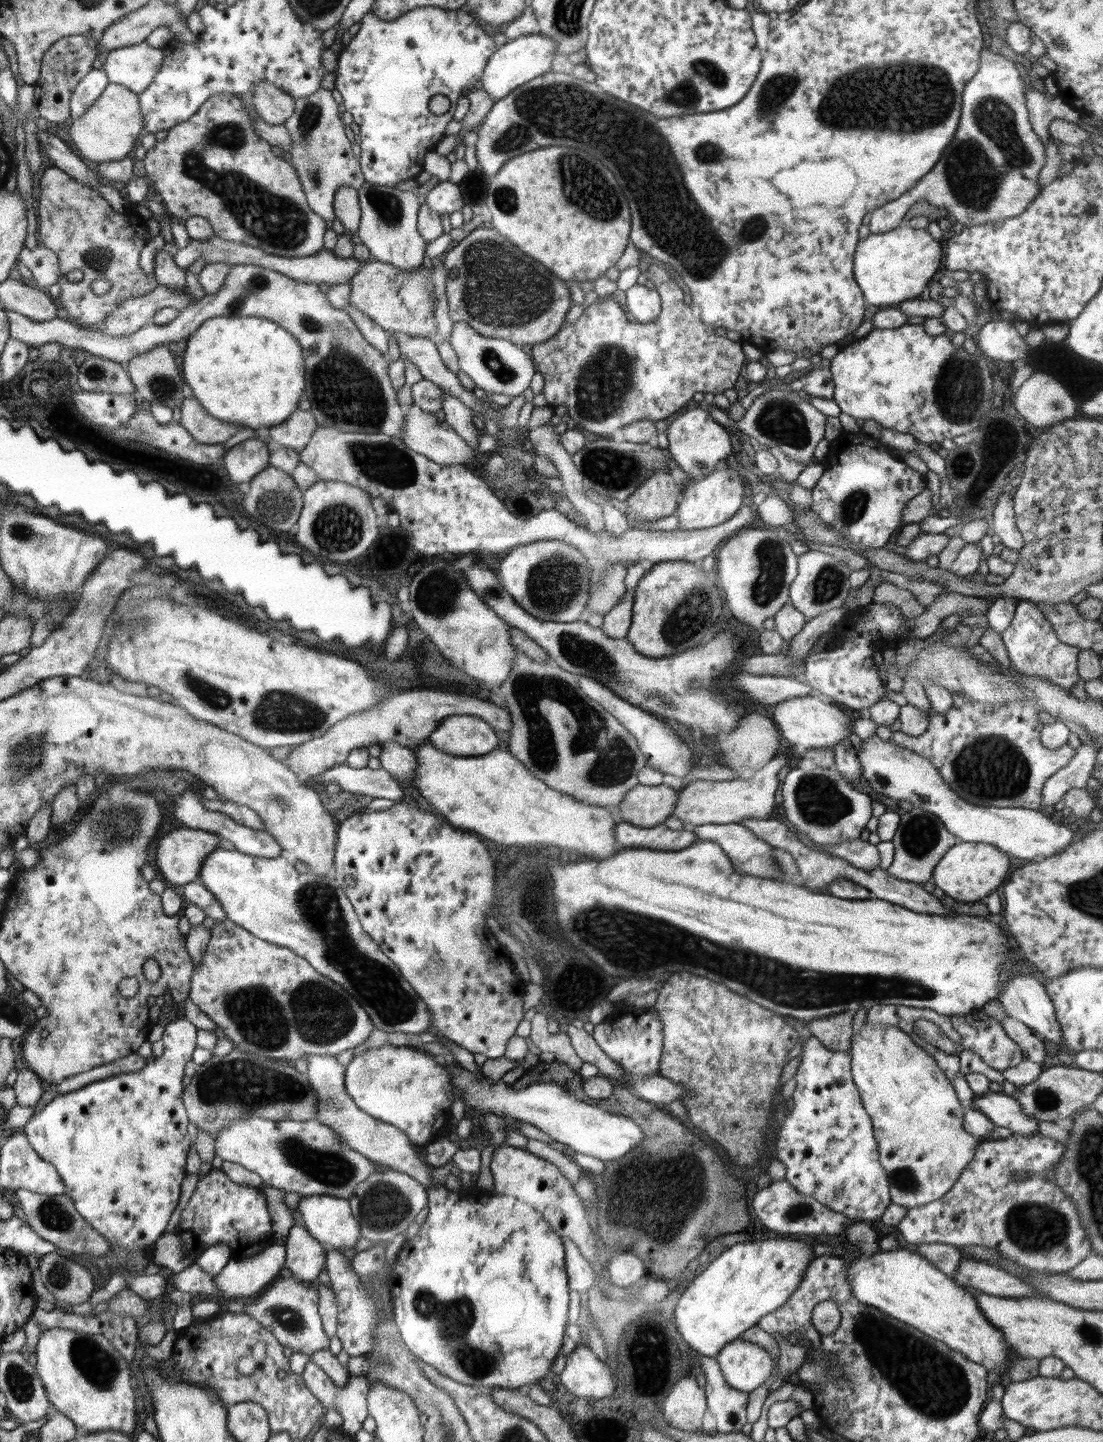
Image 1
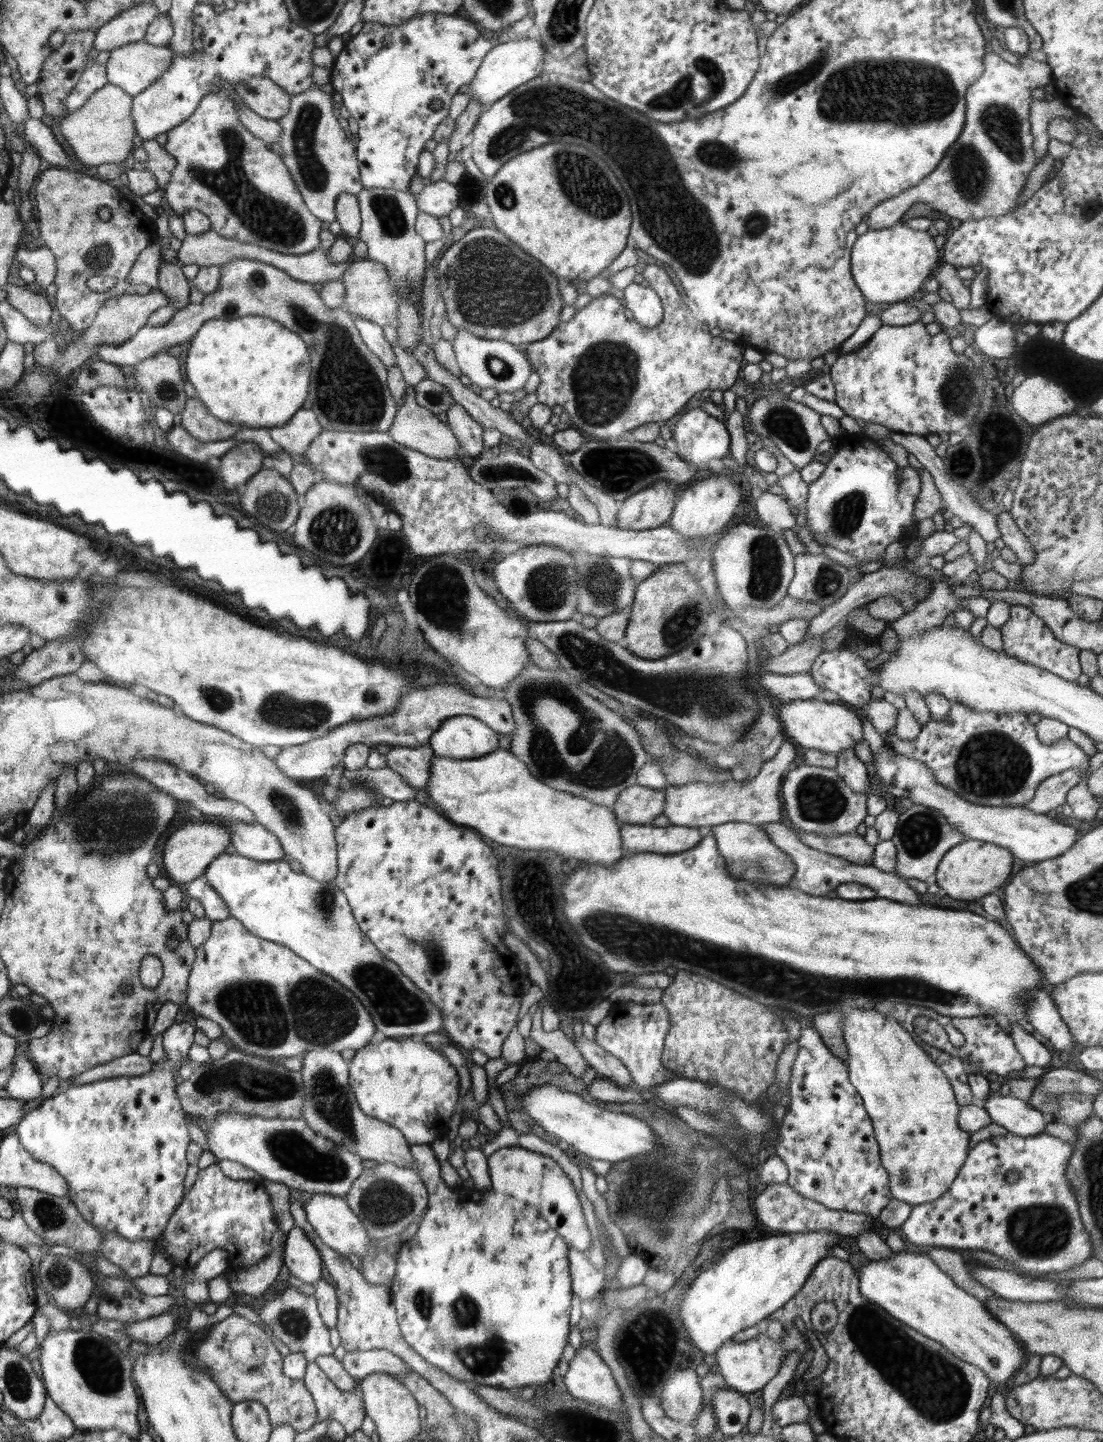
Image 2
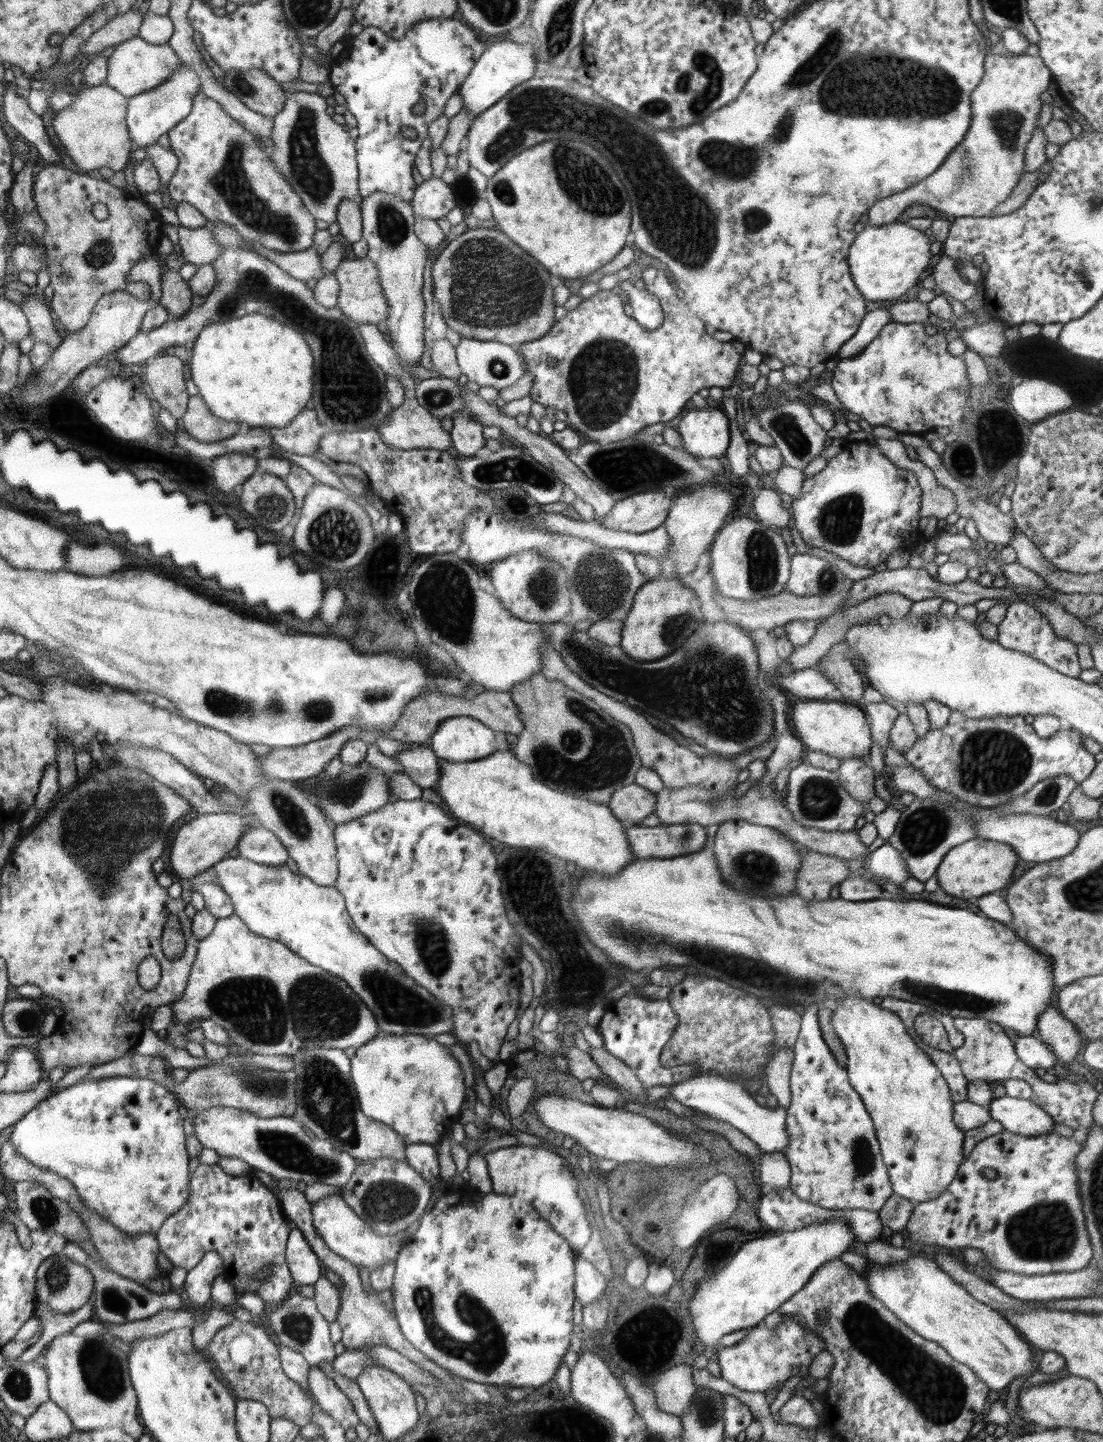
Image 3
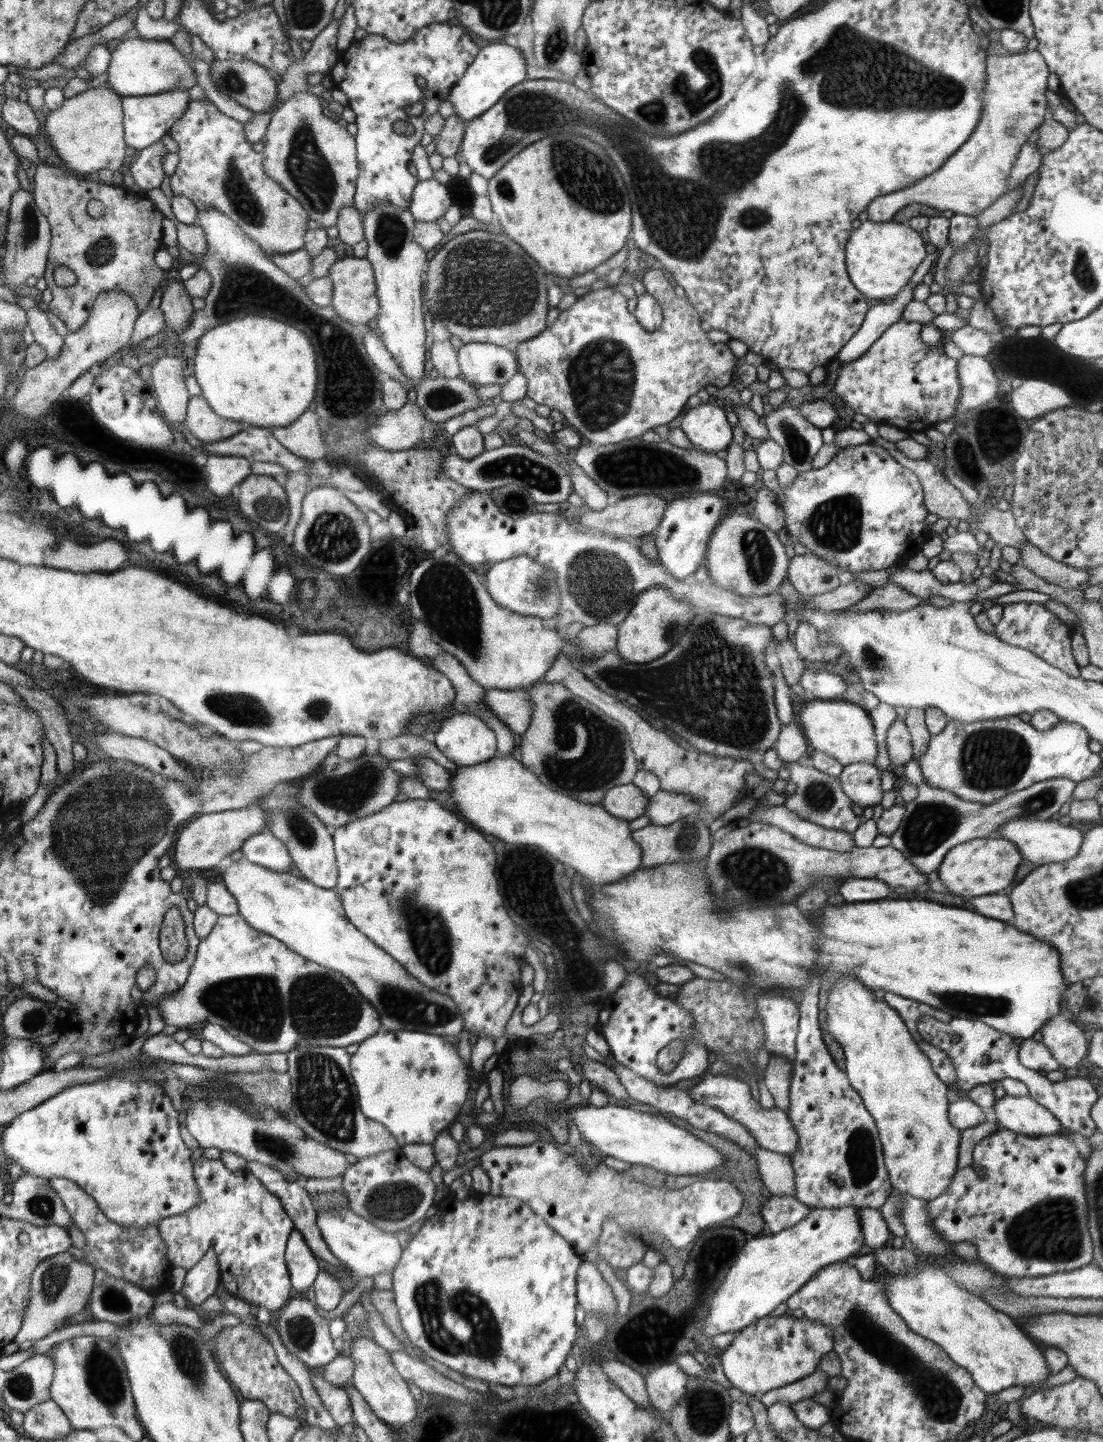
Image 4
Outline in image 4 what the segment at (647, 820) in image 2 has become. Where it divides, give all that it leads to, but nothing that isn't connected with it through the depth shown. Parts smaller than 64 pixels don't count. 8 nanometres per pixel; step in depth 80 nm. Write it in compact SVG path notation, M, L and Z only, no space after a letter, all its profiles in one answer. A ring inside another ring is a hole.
M628 783L608 790L600 806L611 816L630 822L644 815L648 802L650 801L638 787Z

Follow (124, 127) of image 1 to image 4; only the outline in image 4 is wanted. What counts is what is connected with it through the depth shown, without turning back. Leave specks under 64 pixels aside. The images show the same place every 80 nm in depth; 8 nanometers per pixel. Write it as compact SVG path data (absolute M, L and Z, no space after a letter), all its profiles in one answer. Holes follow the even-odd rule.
M108 86L92 87L79 95L65 98L60 108L48 113L42 128L45 130L46 136L50 137L56 154L66 162L68 168L72 168L76 172L92 176L103 168L111 171L118 170L124 162L127 144L124 137L123 104L121 103L121 95L113 89L109 89Z

